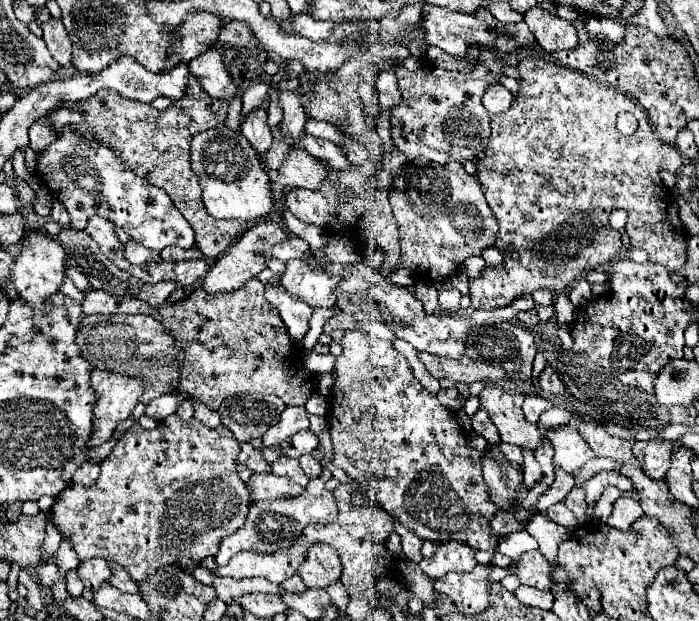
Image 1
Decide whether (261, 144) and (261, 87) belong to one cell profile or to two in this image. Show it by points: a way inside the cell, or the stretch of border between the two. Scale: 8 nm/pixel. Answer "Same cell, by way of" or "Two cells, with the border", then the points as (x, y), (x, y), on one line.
Two cells, with the border (244, 118), (252, 110), (255, 110), (259, 107), (265, 107)

